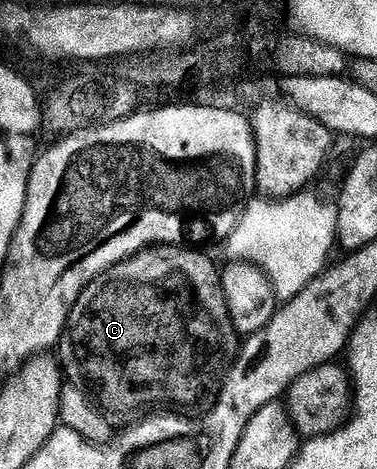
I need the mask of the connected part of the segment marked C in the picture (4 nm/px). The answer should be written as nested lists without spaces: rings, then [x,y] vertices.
[[[183,244],[153,245],[141,249],[139,253],[127,257],[124,261],[119,261],[116,265],[111,265],[107,271],[94,278],[78,295],[68,316],[64,333],[60,336],[58,360],[67,380],[83,389],[92,398],[97,410],[103,413],[104,420],[113,426],[124,427],[129,423],[139,422],[141,418],[153,411],[179,411],[184,415],[196,415],[201,411],[211,410],[216,403],[216,398],[220,396],[220,390],[224,387],[224,379],[240,351],[242,337],[232,325],[227,296],[224,294],[221,281],[221,270],[218,267],[216,269],[215,263],[206,254],[199,253],[196,249],[184,248]]]

